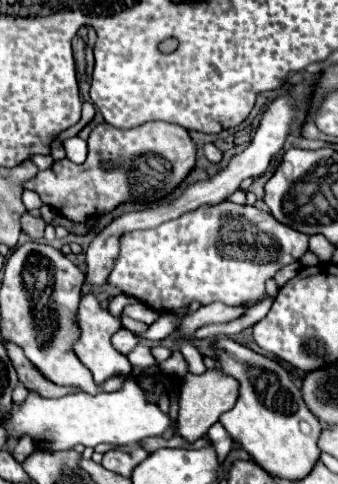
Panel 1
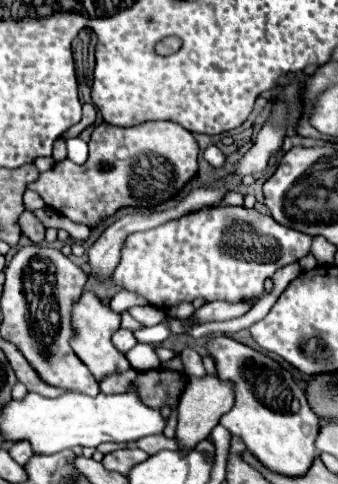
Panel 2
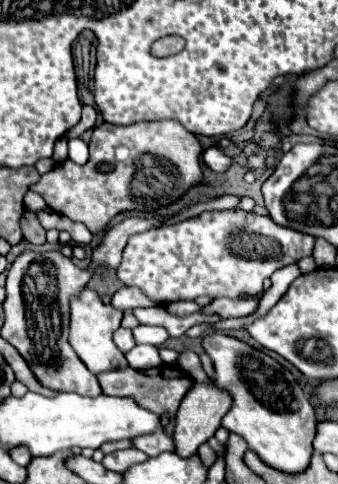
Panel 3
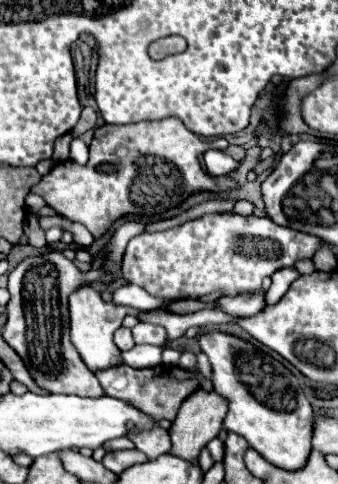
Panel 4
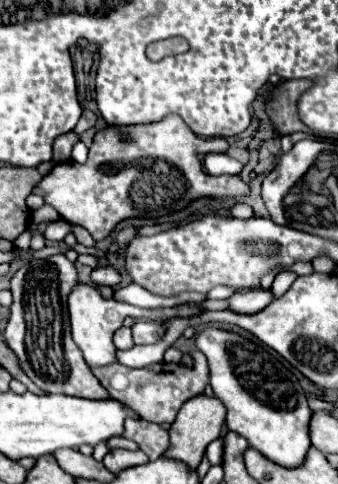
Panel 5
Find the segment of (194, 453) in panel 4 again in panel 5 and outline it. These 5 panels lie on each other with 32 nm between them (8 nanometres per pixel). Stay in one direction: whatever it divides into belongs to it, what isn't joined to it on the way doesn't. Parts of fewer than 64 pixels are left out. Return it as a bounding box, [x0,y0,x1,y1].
[166,394,226,468]

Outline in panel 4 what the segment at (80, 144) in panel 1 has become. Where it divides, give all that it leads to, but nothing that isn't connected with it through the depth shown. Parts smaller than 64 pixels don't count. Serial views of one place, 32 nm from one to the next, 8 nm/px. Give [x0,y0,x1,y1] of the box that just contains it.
[70,138,88,164]

